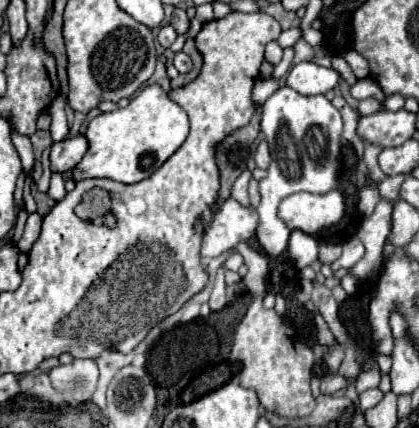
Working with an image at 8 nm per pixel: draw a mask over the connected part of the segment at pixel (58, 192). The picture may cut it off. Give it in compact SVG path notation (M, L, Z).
M52 174L52 180L50 180L50 188L47 194L50 194L50 198L54 198L54 200L62 200L66 196L65 182L62 176Z

